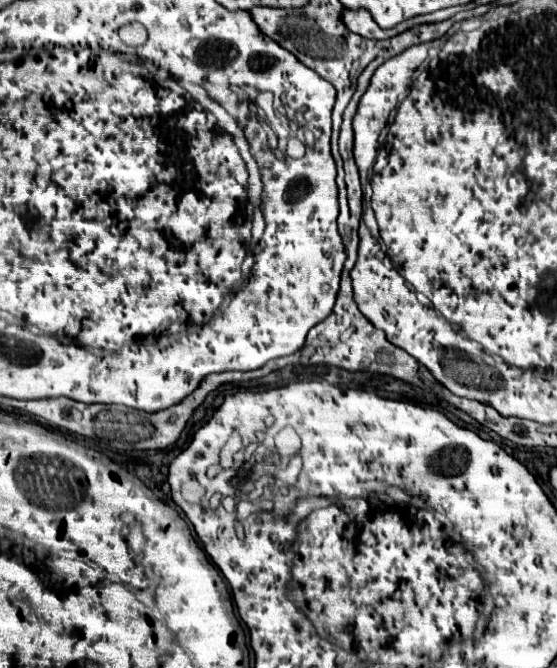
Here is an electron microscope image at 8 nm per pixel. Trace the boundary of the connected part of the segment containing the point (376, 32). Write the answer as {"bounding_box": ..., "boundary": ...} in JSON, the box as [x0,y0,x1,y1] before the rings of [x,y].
{"bounding_box":[342,10,402,40],"boundary":[[[344,10],[342,20],[346,24],[346,28],[354,34],[360,34],[364,38],[374,38],[374,40],[384,40],[390,36],[396,36],[402,32],[402,24],[390,28],[390,30],[382,30],[366,10]]]}

